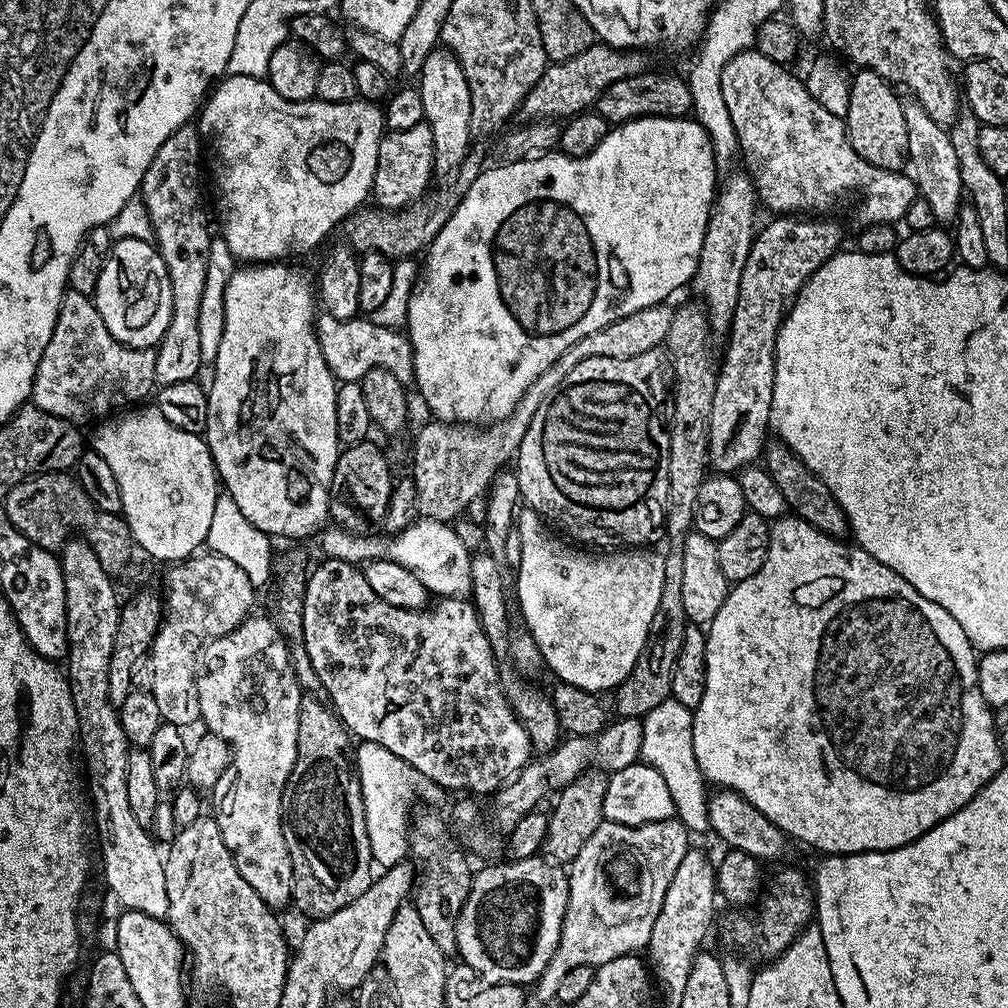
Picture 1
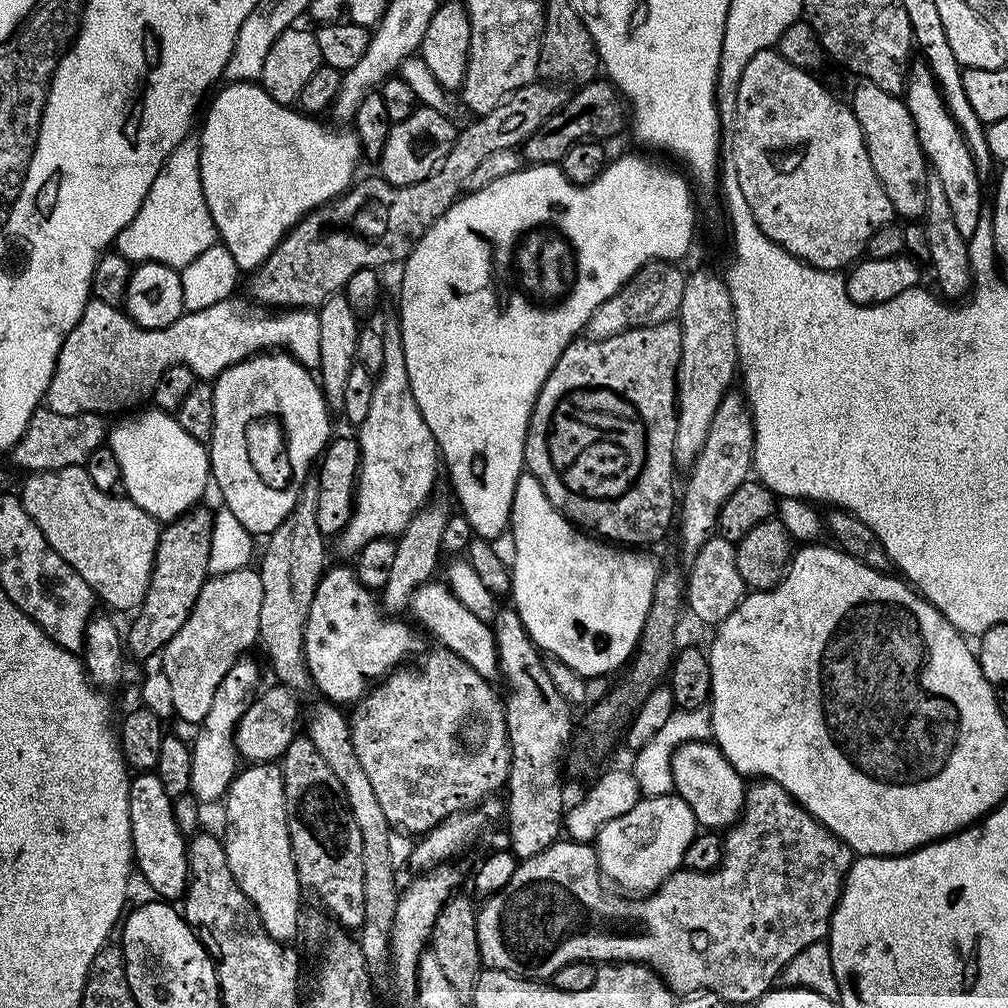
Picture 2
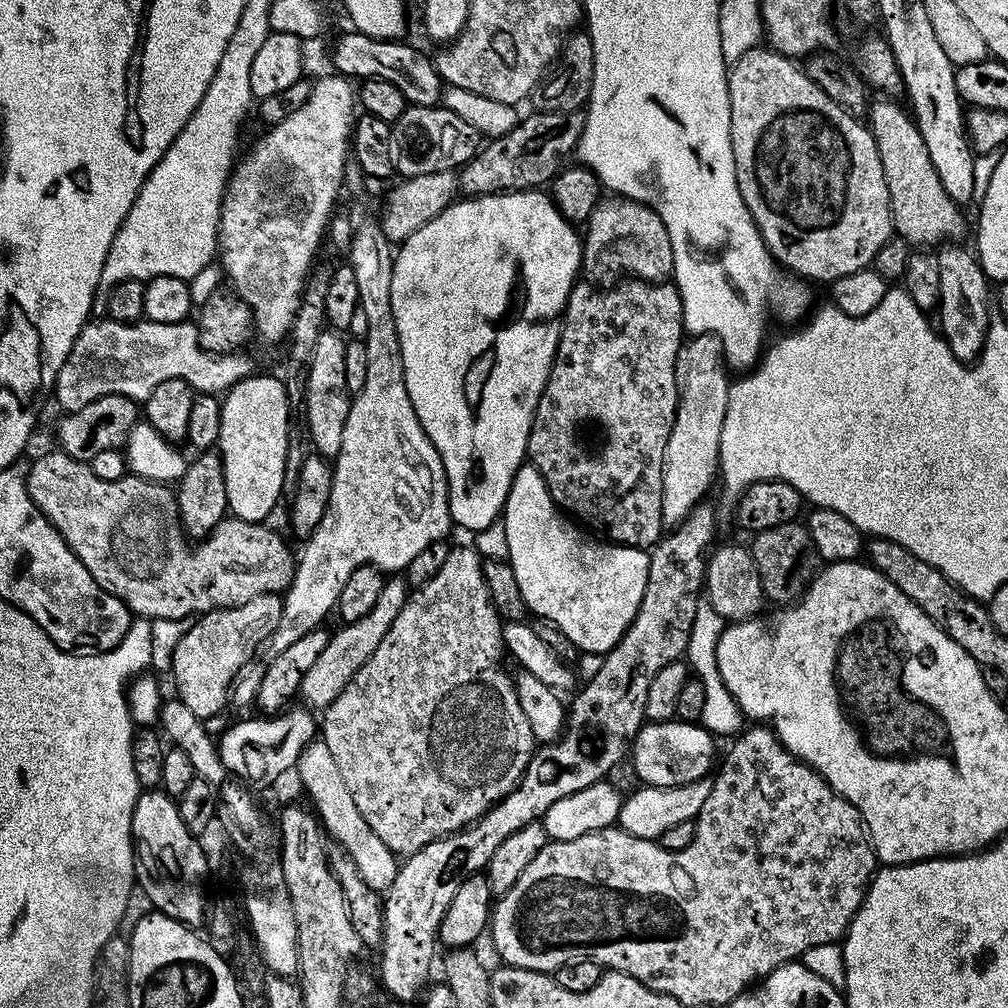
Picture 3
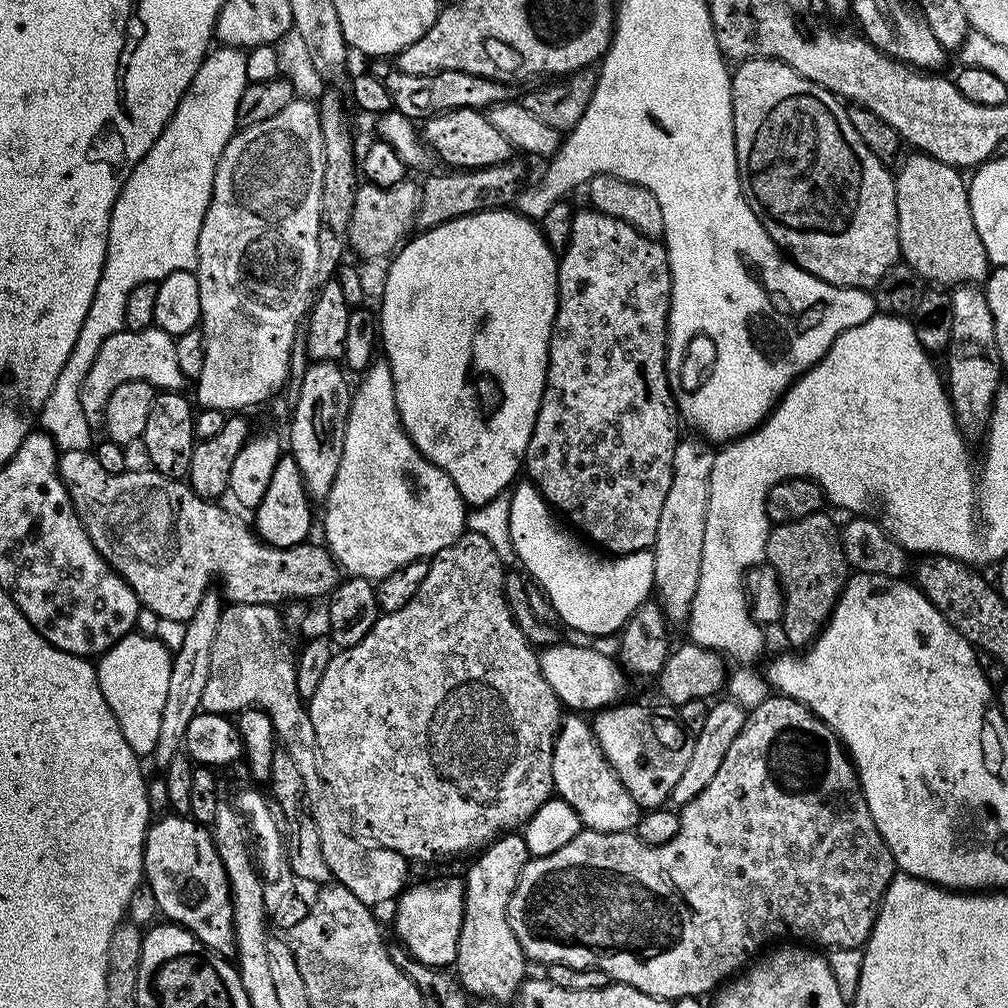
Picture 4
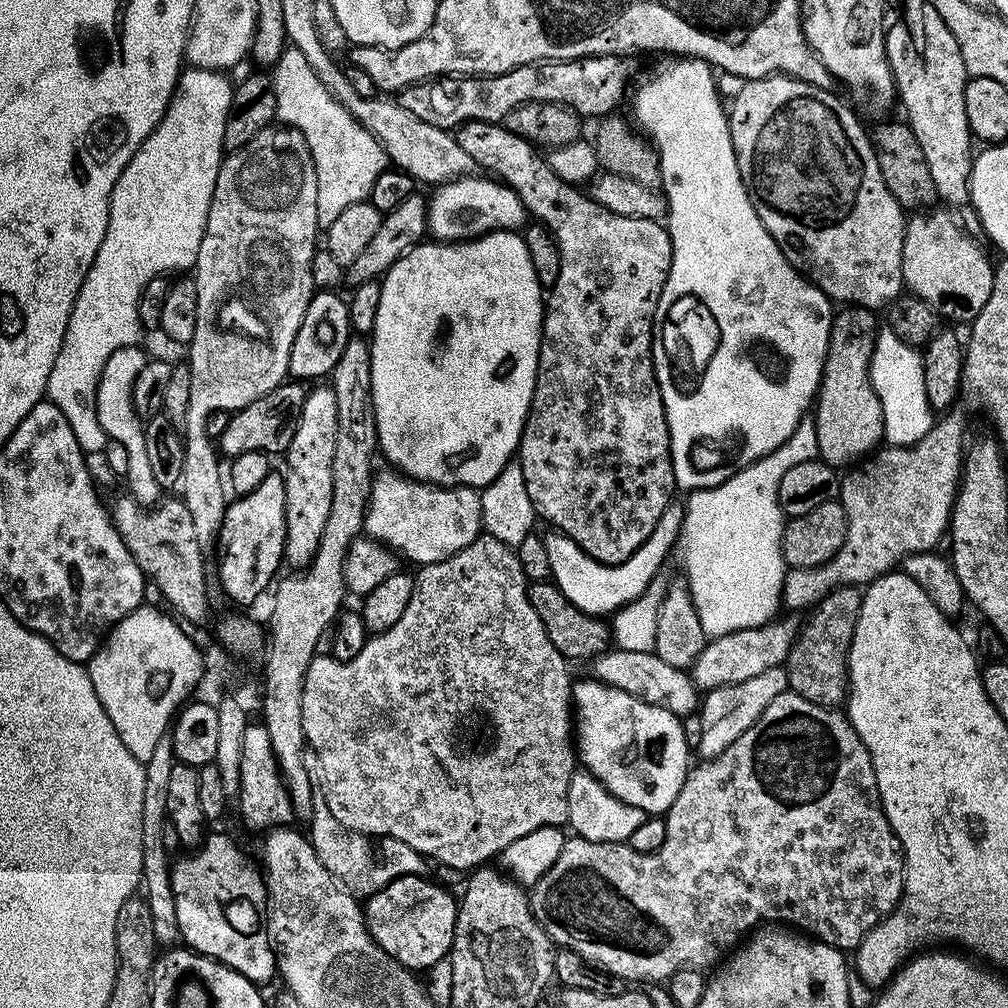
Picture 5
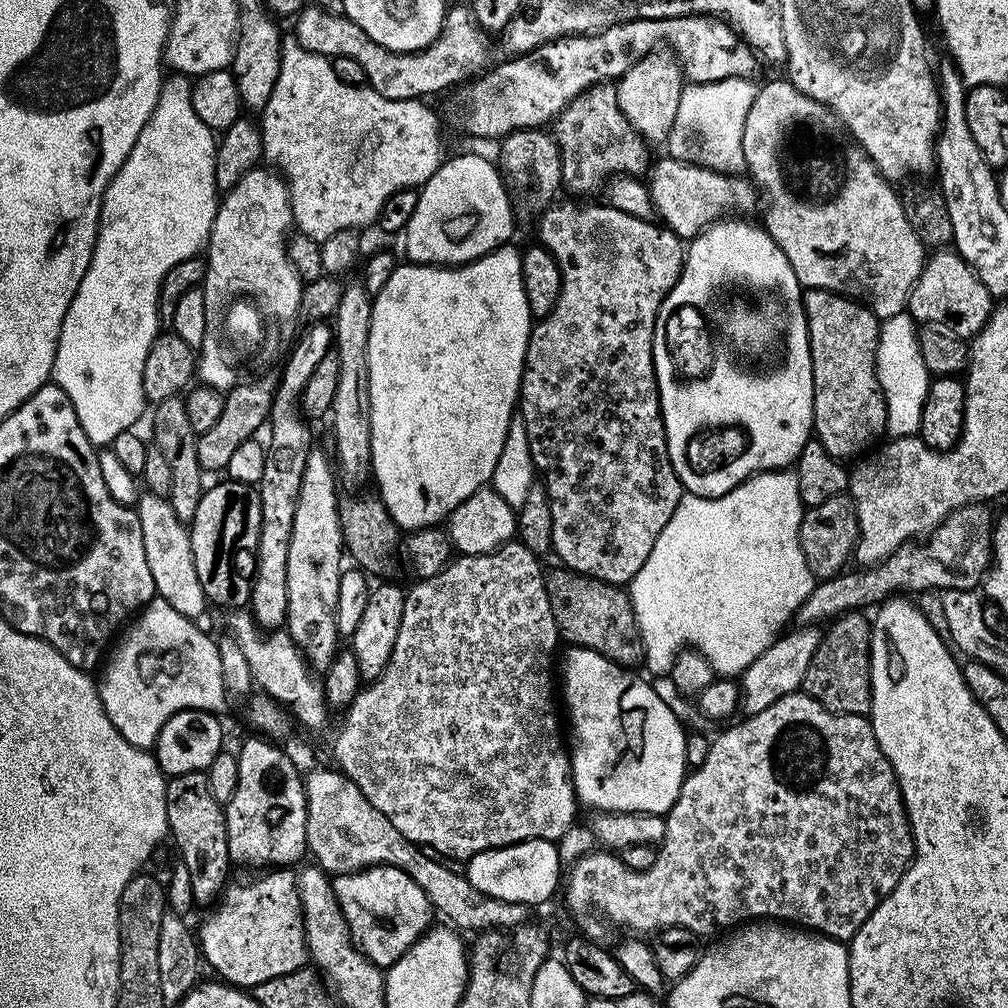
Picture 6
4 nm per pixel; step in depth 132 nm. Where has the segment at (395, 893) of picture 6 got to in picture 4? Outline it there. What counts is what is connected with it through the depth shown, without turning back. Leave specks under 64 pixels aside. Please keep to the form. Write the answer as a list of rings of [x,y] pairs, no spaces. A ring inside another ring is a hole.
[[[459,875],[445,880],[432,880],[429,884],[416,884],[400,893],[395,901],[396,932],[403,944],[422,962],[431,968],[448,968],[455,965],[458,954],[458,936],[464,922],[464,881]]]

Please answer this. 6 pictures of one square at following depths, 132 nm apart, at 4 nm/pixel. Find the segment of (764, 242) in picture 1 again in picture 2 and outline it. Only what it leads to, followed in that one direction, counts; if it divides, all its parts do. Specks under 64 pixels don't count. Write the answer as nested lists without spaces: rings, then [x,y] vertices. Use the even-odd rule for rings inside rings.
[[[730,390],[718,402],[714,416],[710,418],[710,428],[706,430],[706,440],[702,450],[698,450],[696,461],[690,465],[688,485],[684,497],[678,500],[678,526],[680,522],[680,548],[688,558],[717,531],[716,519],[722,506],[738,486],[749,479],[752,467],[752,451],[756,437],[752,431],[752,414],[747,399],[739,391]]]

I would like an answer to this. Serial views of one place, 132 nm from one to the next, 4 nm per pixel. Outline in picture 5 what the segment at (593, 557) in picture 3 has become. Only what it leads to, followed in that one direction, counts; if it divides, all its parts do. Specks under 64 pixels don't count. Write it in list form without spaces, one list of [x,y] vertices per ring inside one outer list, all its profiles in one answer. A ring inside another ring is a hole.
[[[673,502],[666,506],[666,510],[662,510],[662,518],[658,522],[658,526],[654,526],[654,534],[650,534],[650,538],[646,538],[646,542],[642,542],[642,546],[638,550],[634,550],[634,554],[630,554],[630,558],[626,558],[626,562],[621,564],[603,564],[594,558],[590,558],[590,554],[586,554],[569,536],[564,536],[560,532],[553,531],[544,536],[544,545],[546,546],[546,554],[550,558],[550,570],[552,571],[551,579],[560,587],[560,593],[575,606],[578,610],[582,610],[591,616],[601,618],[607,617],[609,614],[615,614],[631,602],[636,600],[647,588],[652,581],[661,575],[660,567],[664,564],[664,559],[668,556],[668,551],[673,551],[680,539],[680,529],[684,527],[684,510],[685,505],[679,502]]]

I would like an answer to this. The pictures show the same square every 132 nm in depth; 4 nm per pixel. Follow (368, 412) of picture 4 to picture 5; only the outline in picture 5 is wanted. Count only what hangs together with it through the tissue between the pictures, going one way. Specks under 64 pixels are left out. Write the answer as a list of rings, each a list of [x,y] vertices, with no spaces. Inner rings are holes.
[[[395,470],[377,471],[372,478],[372,493],[368,499],[368,513],[364,516],[364,532],[373,540],[378,540],[393,552],[413,560],[416,566],[442,562],[458,550],[470,546],[482,534],[481,493],[474,488],[442,488],[434,484],[423,484],[412,480]]]

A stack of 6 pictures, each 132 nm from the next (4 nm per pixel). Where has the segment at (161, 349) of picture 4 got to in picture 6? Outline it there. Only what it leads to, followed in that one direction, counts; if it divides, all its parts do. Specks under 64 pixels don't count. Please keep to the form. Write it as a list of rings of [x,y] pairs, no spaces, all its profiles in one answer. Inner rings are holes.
[[[145,491],[135,506],[138,522],[142,522],[142,546],[146,546],[146,562],[154,578],[156,596],[165,599],[184,616],[199,618],[206,601],[202,582],[198,582],[198,570],[194,570],[192,537],[185,521],[174,514],[172,505],[162,496]]]

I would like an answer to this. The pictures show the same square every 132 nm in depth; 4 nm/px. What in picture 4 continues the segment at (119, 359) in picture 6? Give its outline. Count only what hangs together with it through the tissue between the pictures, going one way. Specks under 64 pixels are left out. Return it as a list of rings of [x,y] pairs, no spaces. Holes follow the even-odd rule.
[[[213,47],[204,57],[202,66],[198,66],[198,74],[194,74],[194,82],[190,82],[186,94],[182,94],[170,122],[166,122],[154,146],[146,150],[144,157],[134,165],[132,173],[126,178],[114,202],[108,249],[102,266],[102,278],[98,278],[98,290],[94,290],[94,302],[90,302],[90,310],[86,310],[86,322],[82,322],[82,330],[78,330],[74,350],[70,350],[70,358],[66,358],[66,366],[62,366],[62,374],[58,374],[58,382],[54,382],[54,390],[50,390],[38,417],[39,427],[55,442],[61,453],[74,450],[86,452],[93,447],[94,428],[82,410],[82,382],[86,374],[90,374],[90,366],[102,342],[125,331],[126,298],[130,290],[142,282],[165,280],[171,272],[191,272],[195,269],[198,262],[198,230],[202,230],[202,218],[206,218],[206,210],[210,206],[214,170],[218,166],[218,158],[222,158],[222,150],[226,150],[230,138],[238,131],[238,102],[242,99],[242,90],[246,90],[248,84],[245,53],[238,48]]]

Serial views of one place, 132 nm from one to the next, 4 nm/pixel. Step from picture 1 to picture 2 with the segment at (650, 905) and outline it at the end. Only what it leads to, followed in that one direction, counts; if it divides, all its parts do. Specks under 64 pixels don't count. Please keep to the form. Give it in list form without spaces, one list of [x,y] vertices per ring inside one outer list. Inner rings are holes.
[[[644,796],[634,810],[606,822],[596,835],[594,847],[605,881],[617,884],[621,893],[643,898],[656,891],[667,876],[684,863],[686,846],[698,835],[694,810],[680,796]]]

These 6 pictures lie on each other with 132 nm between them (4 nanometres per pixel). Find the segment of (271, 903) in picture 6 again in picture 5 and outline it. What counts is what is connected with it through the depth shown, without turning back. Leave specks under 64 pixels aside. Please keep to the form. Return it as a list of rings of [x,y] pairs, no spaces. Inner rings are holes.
[[[209,831],[202,843],[189,856],[173,863],[172,889],[174,890],[174,911],[178,914],[180,939],[191,951],[199,952],[233,968],[257,986],[264,986],[271,976],[277,975],[276,954],[267,931],[262,930],[262,920],[256,917],[256,908],[263,909],[268,899],[265,877],[261,869],[244,857],[244,852],[224,832]]]

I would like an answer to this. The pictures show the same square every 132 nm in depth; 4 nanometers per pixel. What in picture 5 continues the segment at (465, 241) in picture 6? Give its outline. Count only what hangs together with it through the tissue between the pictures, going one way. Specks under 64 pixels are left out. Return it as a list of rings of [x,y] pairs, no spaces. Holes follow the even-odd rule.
[[[484,174],[452,180],[433,192],[436,193],[428,200],[427,235],[436,242],[475,240],[487,232],[514,232],[523,229],[529,219],[528,211],[513,188]]]

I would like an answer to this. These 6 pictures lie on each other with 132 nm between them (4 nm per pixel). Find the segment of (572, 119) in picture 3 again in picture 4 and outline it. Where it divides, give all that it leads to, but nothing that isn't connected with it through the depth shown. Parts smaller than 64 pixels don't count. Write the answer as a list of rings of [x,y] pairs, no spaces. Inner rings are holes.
[[[516,163],[495,164],[471,170],[444,170],[448,172],[436,172],[433,176],[426,177],[420,184],[419,227],[427,230],[459,216],[507,209],[526,184],[524,168]]]

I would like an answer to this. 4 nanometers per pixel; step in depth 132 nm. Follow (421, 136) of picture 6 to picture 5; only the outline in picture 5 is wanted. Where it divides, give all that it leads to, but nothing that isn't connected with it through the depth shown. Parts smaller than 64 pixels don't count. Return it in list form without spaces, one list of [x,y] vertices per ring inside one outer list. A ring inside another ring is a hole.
[[[290,46],[281,53],[279,62],[273,65],[271,78],[275,86],[275,94],[278,95],[277,121],[281,125],[296,128],[302,134],[314,159],[318,179],[318,226],[326,230],[348,206],[356,205],[358,201],[368,200],[375,179],[389,165],[388,155],[377,139],[333,98],[328,88],[323,86],[321,80],[314,74],[314,70],[310,69],[306,56],[297,48]]]

